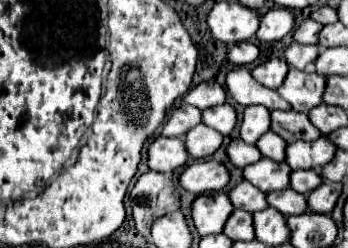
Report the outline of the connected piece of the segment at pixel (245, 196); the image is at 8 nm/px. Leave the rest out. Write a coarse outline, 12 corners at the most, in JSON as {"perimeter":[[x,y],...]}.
{"perimeter":[[248,181],[228,193],[236,209],[256,213],[268,207],[266,195]]}

